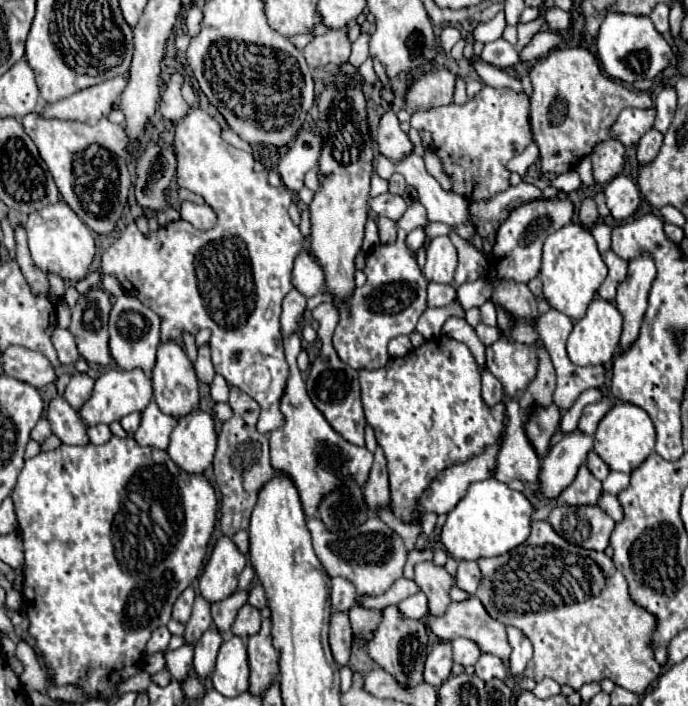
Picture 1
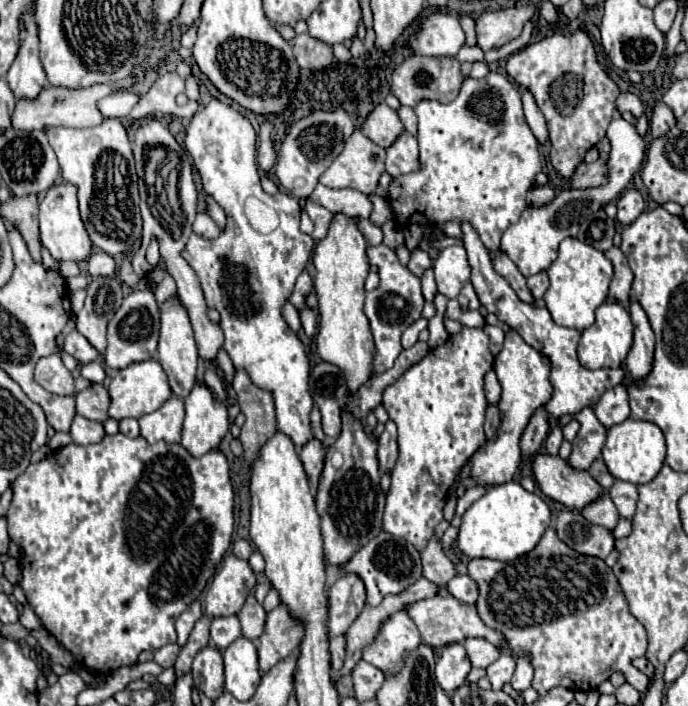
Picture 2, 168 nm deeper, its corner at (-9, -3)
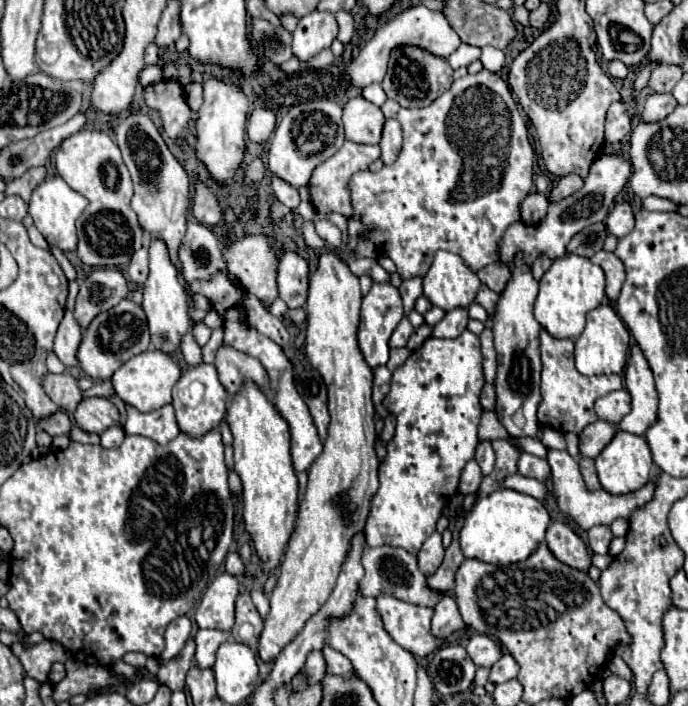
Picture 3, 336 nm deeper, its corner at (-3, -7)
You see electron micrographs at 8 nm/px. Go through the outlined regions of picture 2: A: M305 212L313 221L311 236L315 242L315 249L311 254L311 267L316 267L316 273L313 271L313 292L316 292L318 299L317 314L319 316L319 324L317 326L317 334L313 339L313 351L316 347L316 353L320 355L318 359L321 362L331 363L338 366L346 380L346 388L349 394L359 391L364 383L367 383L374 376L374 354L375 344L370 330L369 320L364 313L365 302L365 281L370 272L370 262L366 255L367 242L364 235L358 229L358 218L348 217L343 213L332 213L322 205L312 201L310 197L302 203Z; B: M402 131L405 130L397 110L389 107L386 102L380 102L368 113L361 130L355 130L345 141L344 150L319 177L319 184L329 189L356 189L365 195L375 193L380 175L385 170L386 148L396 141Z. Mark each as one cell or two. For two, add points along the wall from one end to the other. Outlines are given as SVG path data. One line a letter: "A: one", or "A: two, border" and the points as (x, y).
A: two, border (335, 214), (326, 234), (315, 242)
B: two, border (360, 132), (373, 141), (385, 148)

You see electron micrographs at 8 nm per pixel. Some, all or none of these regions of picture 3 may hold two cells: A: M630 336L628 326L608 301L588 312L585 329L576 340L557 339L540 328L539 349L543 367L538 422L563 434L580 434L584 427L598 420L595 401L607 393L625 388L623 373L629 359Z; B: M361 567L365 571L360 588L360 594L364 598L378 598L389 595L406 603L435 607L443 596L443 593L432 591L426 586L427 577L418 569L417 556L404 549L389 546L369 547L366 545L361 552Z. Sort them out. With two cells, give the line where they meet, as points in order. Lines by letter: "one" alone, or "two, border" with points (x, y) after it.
A: two, border (575, 340), (574, 365), (580, 372), (588, 376), (602, 373), (622, 376)
B: one

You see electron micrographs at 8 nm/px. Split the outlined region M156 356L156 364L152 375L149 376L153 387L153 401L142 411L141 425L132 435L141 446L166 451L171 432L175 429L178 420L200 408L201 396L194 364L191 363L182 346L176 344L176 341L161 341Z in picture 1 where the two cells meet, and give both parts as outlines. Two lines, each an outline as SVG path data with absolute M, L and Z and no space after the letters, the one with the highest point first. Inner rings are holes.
M161 341L156 356L156 364L154 364L152 375L149 376L153 387L153 401L159 406L161 412L172 416L177 421L181 420L181 417L200 408L200 387L194 364L187 357L184 348L176 344L176 341Z
M151 401L142 411L141 425L132 435L141 446L166 451L177 422L172 416L161 412L155 401Z

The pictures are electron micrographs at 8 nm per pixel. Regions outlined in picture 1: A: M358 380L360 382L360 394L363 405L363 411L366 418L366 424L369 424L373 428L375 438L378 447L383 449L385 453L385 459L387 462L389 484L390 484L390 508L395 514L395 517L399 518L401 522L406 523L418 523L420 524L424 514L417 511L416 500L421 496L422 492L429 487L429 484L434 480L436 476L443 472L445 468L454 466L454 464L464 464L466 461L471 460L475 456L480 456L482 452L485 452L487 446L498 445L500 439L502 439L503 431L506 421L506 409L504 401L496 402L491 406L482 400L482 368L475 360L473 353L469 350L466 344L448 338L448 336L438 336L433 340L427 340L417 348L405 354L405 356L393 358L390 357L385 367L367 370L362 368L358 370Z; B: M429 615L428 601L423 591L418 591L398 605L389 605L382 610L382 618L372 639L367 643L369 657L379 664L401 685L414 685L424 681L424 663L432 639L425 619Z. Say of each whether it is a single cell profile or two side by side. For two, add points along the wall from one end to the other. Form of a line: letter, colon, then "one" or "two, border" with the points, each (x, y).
A: one
B: two, border (398, 605), (400, 613), (407, 618), (422, 618), (424, 620)

